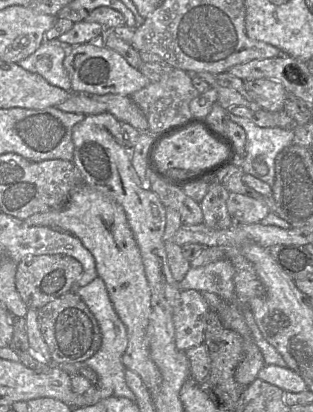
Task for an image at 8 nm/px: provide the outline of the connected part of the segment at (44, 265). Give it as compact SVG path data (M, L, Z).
M62 254L28 256L17 264L16 289L28 309L38 310L72 292L72 287L83 273L82 264L71 256Z

